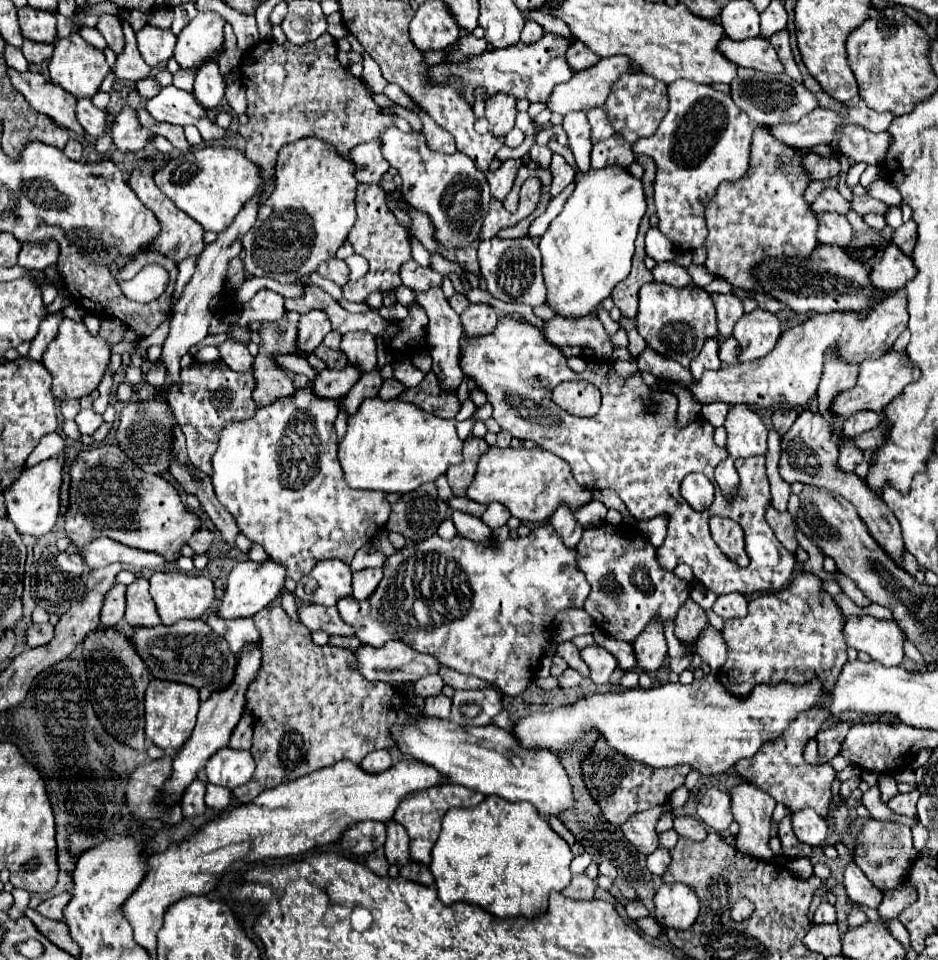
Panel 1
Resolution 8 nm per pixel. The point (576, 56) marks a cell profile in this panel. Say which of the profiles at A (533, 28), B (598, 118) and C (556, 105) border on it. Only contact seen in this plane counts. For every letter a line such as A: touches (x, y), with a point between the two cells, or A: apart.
A: apart
B: apart
C: touches (589, 67)

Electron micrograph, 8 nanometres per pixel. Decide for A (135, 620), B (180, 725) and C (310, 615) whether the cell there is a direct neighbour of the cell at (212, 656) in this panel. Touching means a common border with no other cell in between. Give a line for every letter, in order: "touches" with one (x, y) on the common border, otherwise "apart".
A: touches (148, 626)
B: touches (176, 682)
C: apart

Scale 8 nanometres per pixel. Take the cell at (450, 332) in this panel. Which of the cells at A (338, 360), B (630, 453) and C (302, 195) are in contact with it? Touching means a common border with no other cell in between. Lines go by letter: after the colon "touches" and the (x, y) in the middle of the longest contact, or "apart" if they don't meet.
A: apart
B: touches (459, 356)
C: apart

